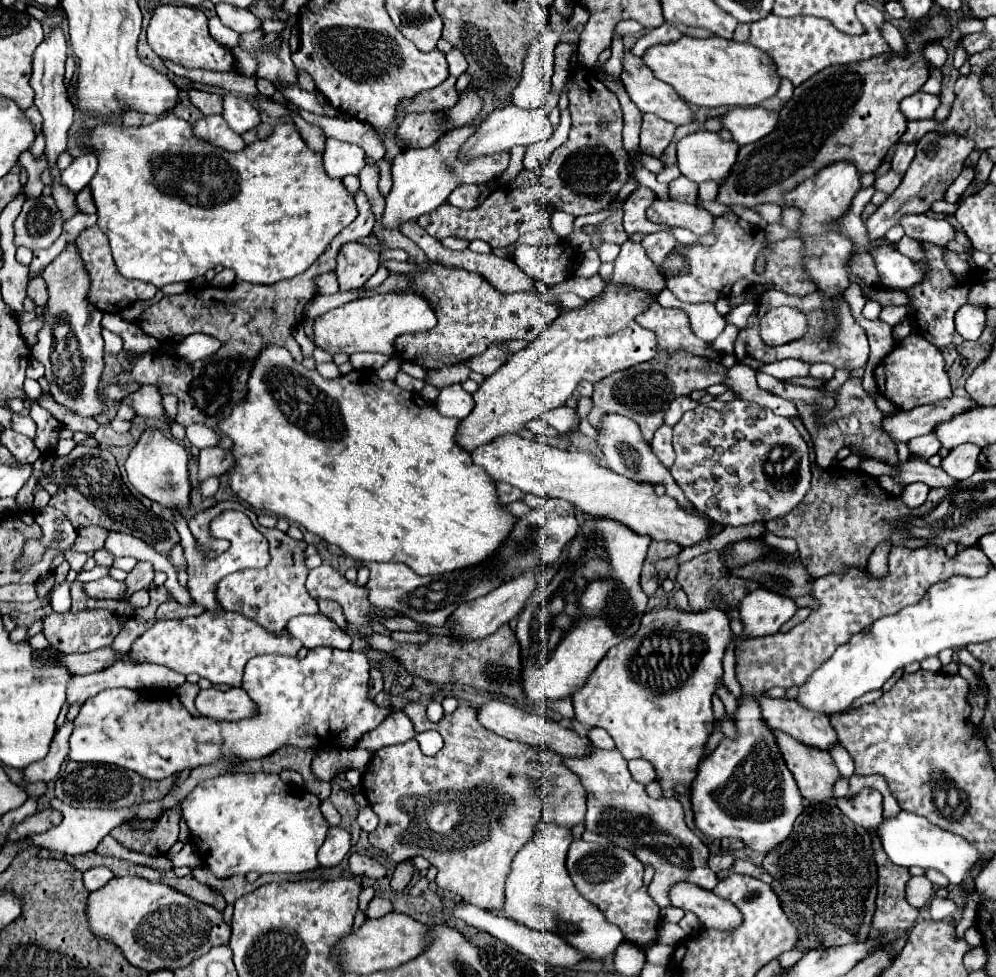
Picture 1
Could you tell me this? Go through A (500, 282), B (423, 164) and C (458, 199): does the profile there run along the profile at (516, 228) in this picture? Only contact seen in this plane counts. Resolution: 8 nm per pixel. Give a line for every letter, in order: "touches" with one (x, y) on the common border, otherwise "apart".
A: touches (427, 231)
B: touches (432, 209)
C: touches (462, 209)

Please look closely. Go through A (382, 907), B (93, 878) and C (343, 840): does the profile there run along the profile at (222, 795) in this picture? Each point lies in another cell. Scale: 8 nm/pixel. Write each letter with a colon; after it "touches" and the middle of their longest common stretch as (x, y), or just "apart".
A: apart
B: apart
C: touches (320, 847)

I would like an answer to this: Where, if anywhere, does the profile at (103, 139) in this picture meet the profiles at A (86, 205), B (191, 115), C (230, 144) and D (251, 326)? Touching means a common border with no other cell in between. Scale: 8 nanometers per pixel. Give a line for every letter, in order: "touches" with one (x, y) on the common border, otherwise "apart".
A: touches (93, 200)
B: touches (181, 118)
C: touches (213, 144)
D: touches (313, 262)

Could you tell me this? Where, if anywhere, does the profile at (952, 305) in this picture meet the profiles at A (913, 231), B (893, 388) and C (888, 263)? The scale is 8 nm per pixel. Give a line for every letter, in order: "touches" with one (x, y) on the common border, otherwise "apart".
A: touches (933, 243)
B: touches (928, 339)
C: touches (923, 275)

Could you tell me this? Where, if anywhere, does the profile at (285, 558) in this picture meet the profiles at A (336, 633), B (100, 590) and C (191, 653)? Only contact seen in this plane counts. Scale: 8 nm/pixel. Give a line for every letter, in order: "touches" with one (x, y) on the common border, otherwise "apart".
A: touches (298, 615)
B: apart
C: touches (253, 619)

